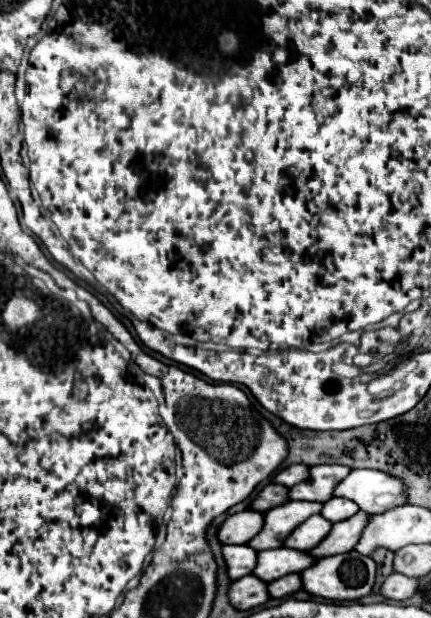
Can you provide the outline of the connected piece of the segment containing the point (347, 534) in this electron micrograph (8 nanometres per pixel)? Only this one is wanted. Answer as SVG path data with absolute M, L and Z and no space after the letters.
M358 512L358 516L352 516L340 524L334 524L332 530L326 534L326 538L314 546L312 550L308 550L310 556L314 556L316 560L326 558L326 556L336 556L336 554L346 554L350 550L354 550L356 540L360 538L364 520L368 520L366 512Z

